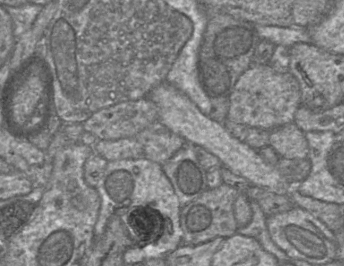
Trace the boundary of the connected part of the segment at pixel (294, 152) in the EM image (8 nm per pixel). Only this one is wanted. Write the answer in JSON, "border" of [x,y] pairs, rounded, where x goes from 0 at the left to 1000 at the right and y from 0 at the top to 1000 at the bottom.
{"border":[[[843,462],[785,496],[782,549],[834,598],[895,598],[898,549],[887,496]]]}

